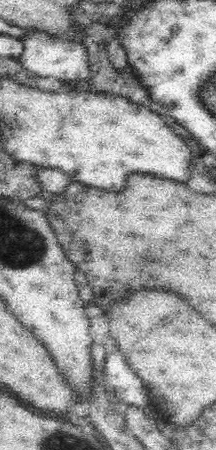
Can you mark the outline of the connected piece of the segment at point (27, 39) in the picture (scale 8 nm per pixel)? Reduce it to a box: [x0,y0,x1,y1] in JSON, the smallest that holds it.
[18,31,89,82]

